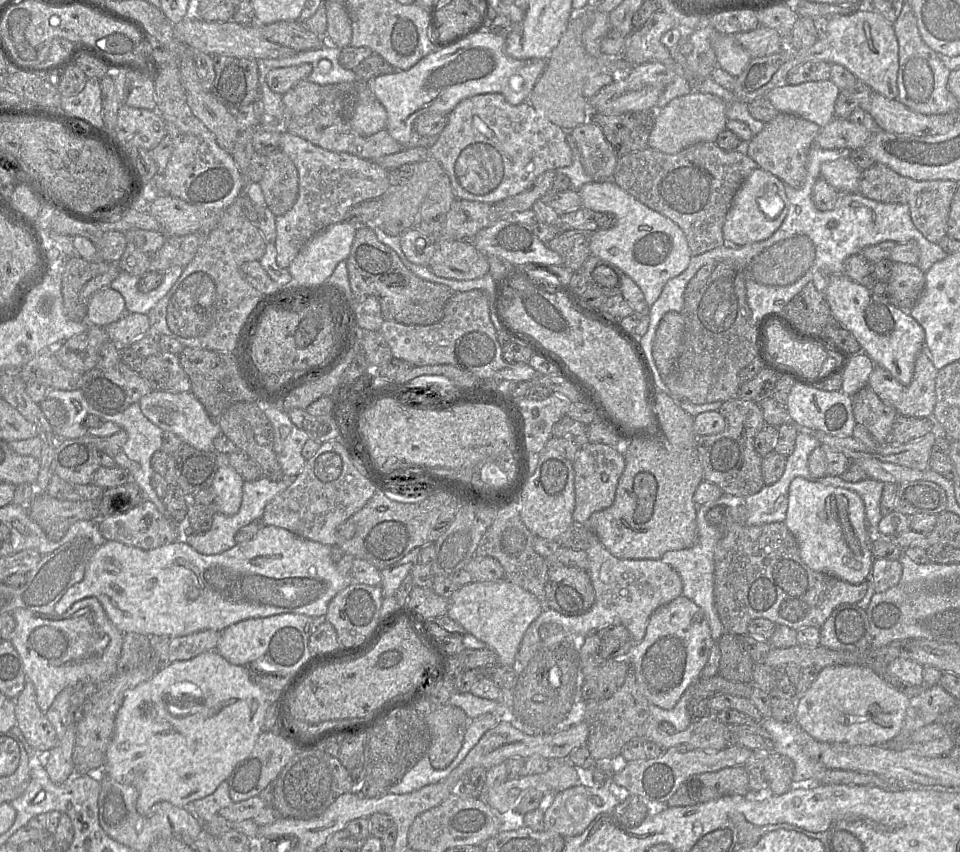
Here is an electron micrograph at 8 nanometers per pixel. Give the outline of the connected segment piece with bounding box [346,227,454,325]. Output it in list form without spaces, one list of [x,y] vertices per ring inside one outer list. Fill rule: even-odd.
[[[368,227],[356,230],[346,262],[354,297],[376,297],[380,303],[384,320],[407,325],[434,324],[442,318],[445,304],[454,293],[446,285],[426,281],[412,273],[402,263],[398,254],[380,242],[374,230]]]

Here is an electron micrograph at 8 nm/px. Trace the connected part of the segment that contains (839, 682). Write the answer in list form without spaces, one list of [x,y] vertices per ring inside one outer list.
[[[827,666],[797,700],[794,721],[818,742],[884,745],[900,733],[909,701],[868,666]]]

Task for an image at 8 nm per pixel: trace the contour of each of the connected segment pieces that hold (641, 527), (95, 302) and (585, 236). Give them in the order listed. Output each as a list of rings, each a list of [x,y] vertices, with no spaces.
[[[636,439],[627,446],[623,446],[623,455],[625,458],[624,471],[618,481],[616,488],[616,495],[613,504],[601,511],[595,512],[591,515],[588,527],[593,531],[597,539],[601,544],[615,557],[620,559],[656,559],[660,560],[664,553],[673,550],[681,550],[692,547],[698,539],[697,529],[697,508],[698,506],[694,502],[694,494],[699,484],[703,479],[703,468],[699,455],[697,452],[697,439],[695,449],[680,449],[679,447],[673,447],[665,440],[652,441],[645,439]]]
[[[105,287],[90,298],[86,321],[90,325],[105,327],[118,321],[126,312],[123,296],[111,287]]]
[[[561,231],[547,245],[563,259],[563,265],[577,272],[590,255],[590,236],[593,232]]]

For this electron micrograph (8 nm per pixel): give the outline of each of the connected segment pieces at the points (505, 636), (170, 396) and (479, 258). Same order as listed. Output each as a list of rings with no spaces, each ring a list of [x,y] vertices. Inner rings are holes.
[[[506,579],[474,581],[461,586],[451,595],[447,616],[493,650],[500,665],[515,666],[523,636],[544,608],[547,607],[533,594]]]
[[[152,390],[143,396],[138,403],[147,419],[163,431],[176,434],[183,443],[196,449],[215,451],[213,440],[222,433],[221,429],[217,422],[209,417],[204,406],[191,391],[172,393],[165,390]]]
[[[437,239],[429,268],[438,277],[471,280],[486,275],[489,263],[470,240]]]

